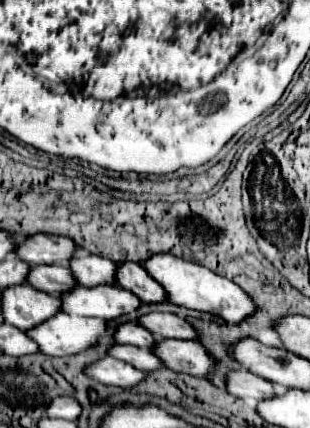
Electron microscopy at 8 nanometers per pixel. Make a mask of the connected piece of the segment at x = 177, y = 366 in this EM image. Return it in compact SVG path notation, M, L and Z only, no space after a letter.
M163 339L151 349L151 353L163 359L163 367L175 373L187 373L195 377L207 377L213 369L213 357L203 349L197 341L181 341L181 339Z

